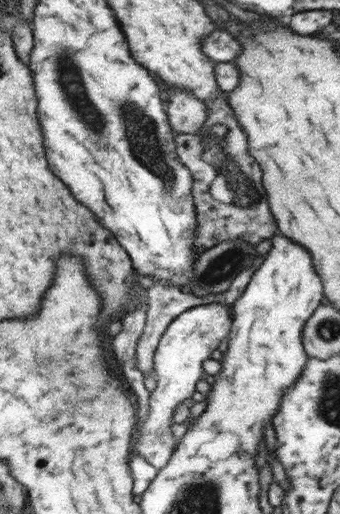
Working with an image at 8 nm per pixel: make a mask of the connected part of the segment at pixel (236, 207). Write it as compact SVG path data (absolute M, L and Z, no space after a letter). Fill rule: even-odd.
M215 98L204 103L208 112L202 130L193 134L176 133L174 138L177 159L189 169L193 179L192 195L197 221L194 248L200 255L220 242L238 238L247 240L249 244L265 246L277 234L278 226L268 208L261 167L249 155L247 135L236 122L228 102ZM222 175L230 188L221 190L219 202L211 197L209 185Z

